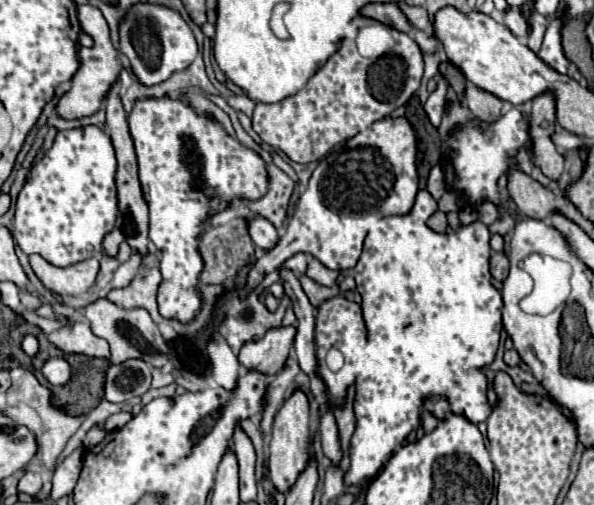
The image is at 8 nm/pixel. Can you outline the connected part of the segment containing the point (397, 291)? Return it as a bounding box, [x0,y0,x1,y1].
[343,190,503,486]

